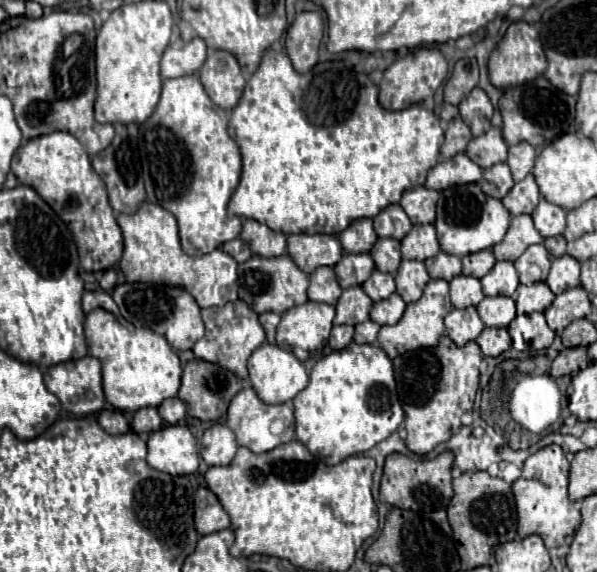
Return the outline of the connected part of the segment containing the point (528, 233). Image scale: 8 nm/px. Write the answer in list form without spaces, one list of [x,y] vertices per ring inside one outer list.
[[[529,214],[515,216],[505,238],[493,246],[493,254],[497,260],[511,260],[515,262],[531,244],[541,244],[543,236],[535,230],[533,220]]]

